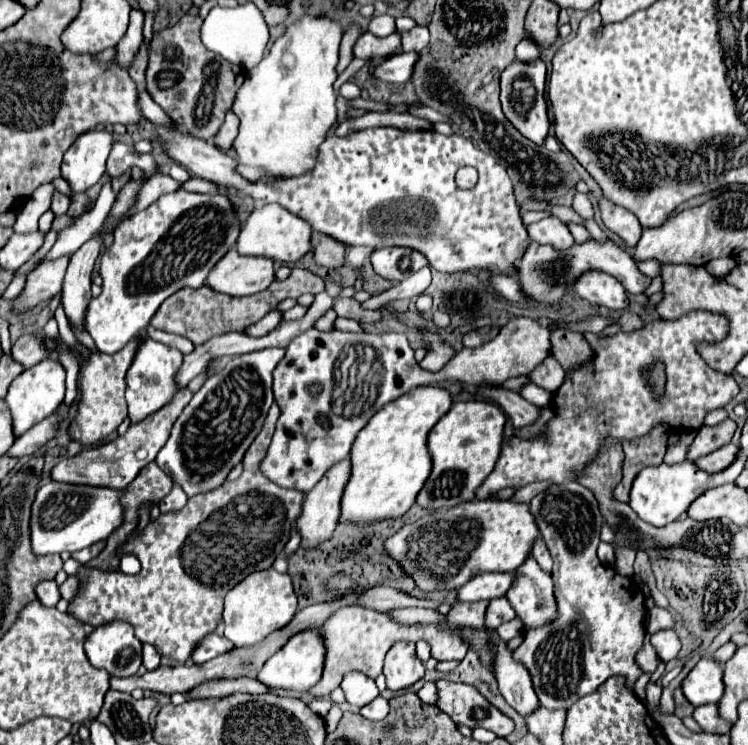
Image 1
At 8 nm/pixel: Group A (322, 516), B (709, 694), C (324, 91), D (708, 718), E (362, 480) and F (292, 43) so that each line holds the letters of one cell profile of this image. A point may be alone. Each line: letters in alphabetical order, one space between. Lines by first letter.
A
B
C F
D
E

